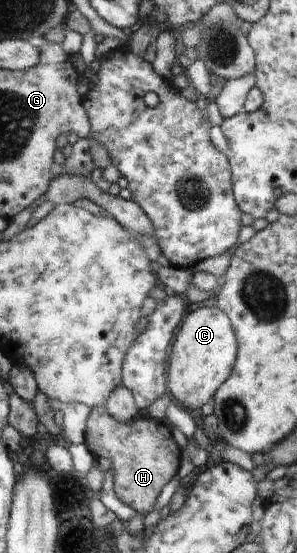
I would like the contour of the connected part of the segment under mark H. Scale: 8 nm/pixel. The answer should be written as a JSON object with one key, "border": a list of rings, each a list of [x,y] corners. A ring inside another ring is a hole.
{"border":[[[108,405],[92,407],[86,422],[86,447],[95,459],[110,459],[114,469],[114,491],[116,497],[137,513],[148,514],[156,509],[160,493],[180,477],[180,465],[184,465],[184,451],[172,425],[165,425],[164,420],[156,417],[134,418],[128,423],[120,417],[112,417]]]}

